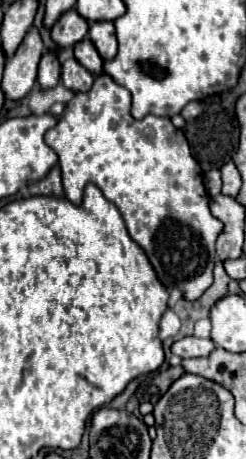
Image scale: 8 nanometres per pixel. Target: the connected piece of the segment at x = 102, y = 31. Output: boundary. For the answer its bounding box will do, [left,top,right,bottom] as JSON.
[89,21,117,59]

